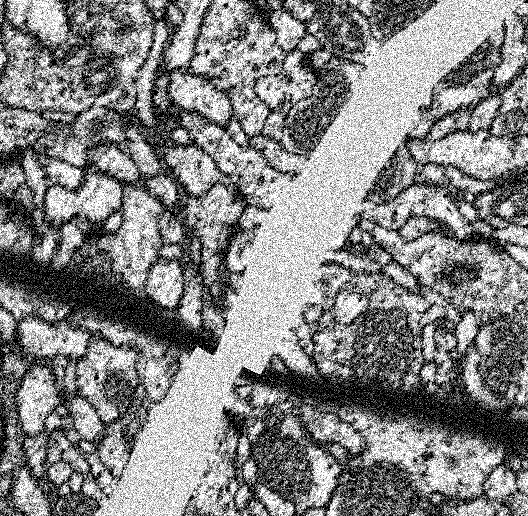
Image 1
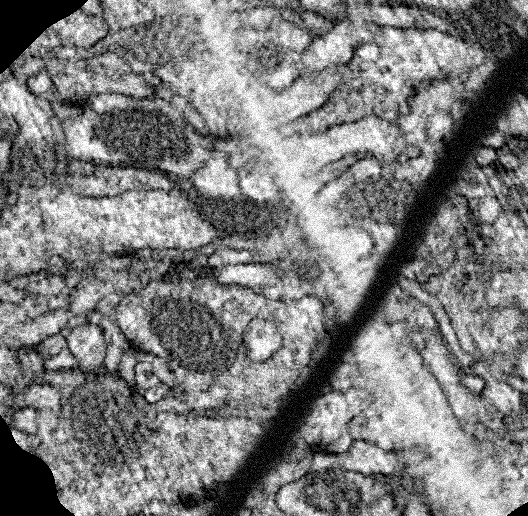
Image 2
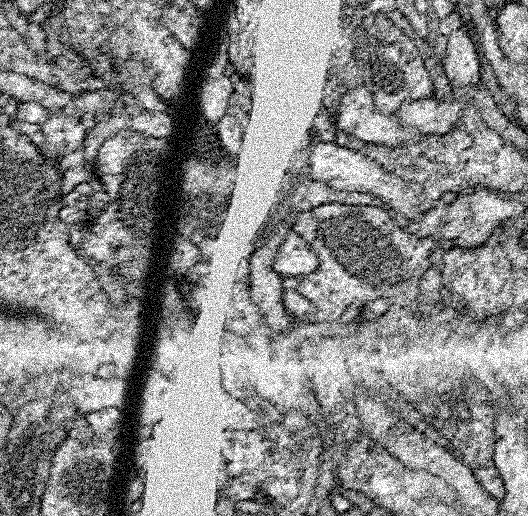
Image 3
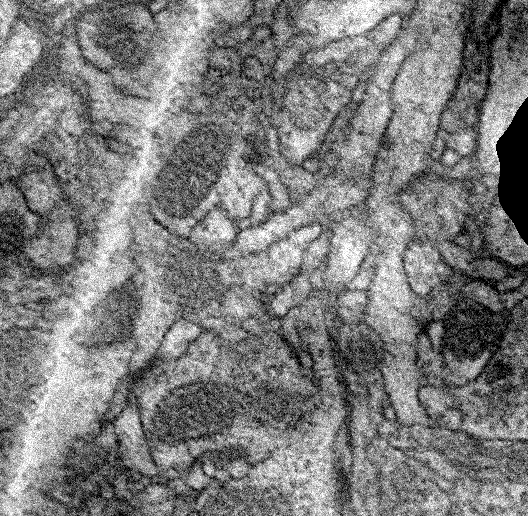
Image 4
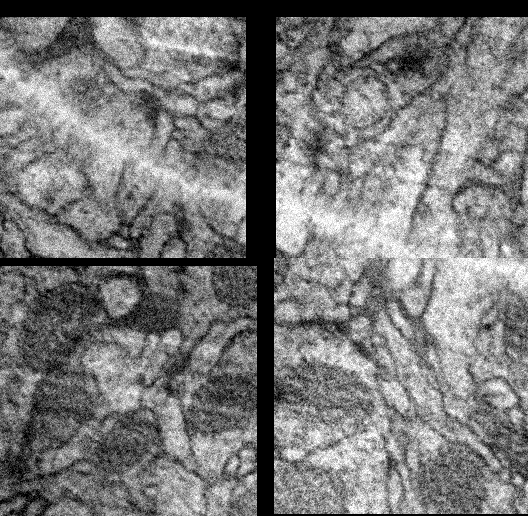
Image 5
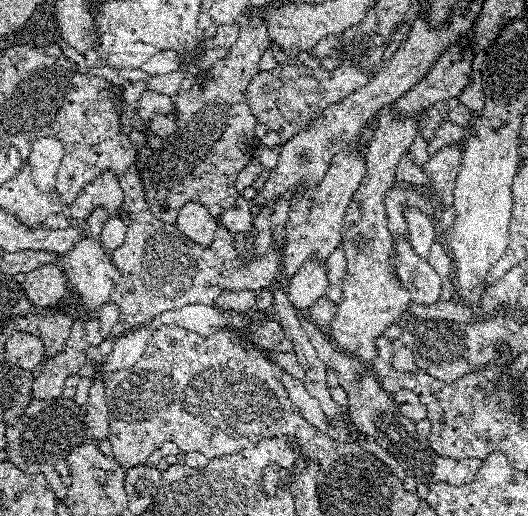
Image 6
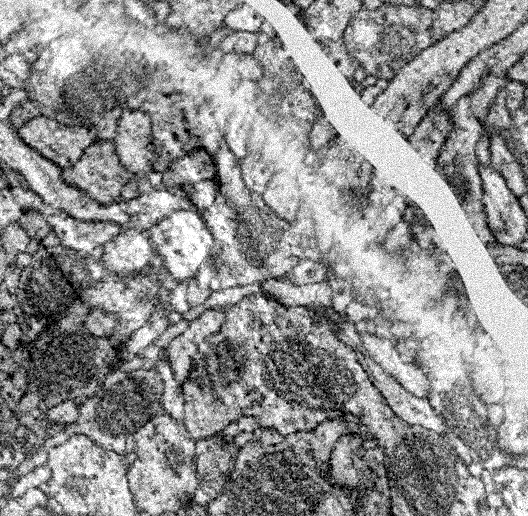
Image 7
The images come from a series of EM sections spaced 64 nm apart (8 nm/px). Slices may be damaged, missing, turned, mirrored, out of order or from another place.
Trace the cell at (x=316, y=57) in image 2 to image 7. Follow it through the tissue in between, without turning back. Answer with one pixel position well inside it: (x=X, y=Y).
(x=134, y=131)

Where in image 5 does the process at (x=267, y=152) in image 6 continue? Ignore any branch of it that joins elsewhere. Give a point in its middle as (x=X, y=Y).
(x=326, y=163)

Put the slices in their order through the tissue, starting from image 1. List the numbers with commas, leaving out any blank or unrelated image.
1, 2, 3, 4, 5, 6, 7

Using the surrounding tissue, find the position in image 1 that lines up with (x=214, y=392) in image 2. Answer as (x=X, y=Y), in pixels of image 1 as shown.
(x=411, y=304)

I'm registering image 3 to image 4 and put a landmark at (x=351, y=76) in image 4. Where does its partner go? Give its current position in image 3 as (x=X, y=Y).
(x=453, y=434)

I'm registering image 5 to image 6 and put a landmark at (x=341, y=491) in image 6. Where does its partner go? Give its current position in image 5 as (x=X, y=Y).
(x=438, y=483)

